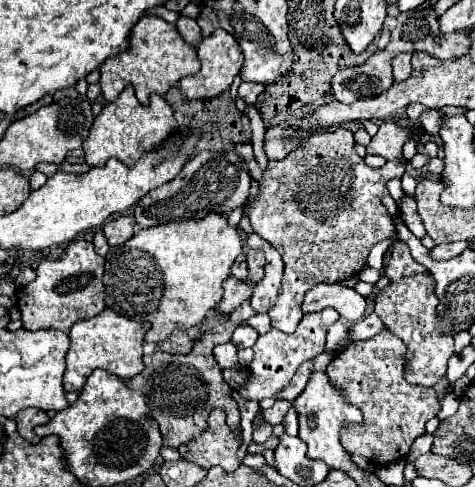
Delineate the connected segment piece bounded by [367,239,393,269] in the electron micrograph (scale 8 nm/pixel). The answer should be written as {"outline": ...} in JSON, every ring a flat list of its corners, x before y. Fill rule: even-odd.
{"outline":[[381,241,379,245,375,245,371,251,369,251,369,259,367,259,367,265,373,267,373,269,381,269,383,267,383,255,387,251,387,247,391,245,393,241]]}

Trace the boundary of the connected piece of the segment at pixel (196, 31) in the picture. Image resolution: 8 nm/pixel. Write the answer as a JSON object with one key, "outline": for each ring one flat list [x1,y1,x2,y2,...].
{"outline":[[179,15,179,19,177,19,175,25,177,25,181,37,183,37,189,45,195,47,195,45,201,41,201,29,199,29,199,25,197,25,195,19,185,17,185,15]]}

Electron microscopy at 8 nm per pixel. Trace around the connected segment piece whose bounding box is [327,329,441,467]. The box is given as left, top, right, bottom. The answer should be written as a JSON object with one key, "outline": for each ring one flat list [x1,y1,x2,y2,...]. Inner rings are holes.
{"outline":[[387,329,371,339,349,345,327,367,329,379,335,381,349,403,359,407,363,413,361,425,343,427,341,445,351,455,361,455,379,467,393,461,403,461,413,441,425,433,425,423,437,417,437,413,441,411,435,389,407,383,403,369,405,343]]}

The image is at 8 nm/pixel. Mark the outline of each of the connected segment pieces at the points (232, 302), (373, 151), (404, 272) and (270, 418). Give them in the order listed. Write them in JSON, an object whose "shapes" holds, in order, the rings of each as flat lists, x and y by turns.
{"shapes":[[[229,277,229,279,223,283,223,289,225,289,225,295,223,295,221,303,217,305,223,315,229,315,229,313,235,311,243,301,249,301,249,299,251,299,251,287,247,285,247,281,239,281,239,279,235,279,235,277]],[[381,123,375,137,367,145,367,155,381,155,387,161,401,159,401,149,405,141,411,139,411,127,401,127,397,123]],[[397,239,393,245,393,253,389,259,389,265,385,267,385,275,389,277,389,281,399,281,403,277,415,275,415,273,423,273,425,267,415,263,415,259,409,253,409,247,405,241]],[[275,401,275,405,273,405,271,409,263,411,263,417,265,417,267,423,277,425,277,423,283,421,283,417,287,415,289,409,291,409,291,403,289,403,289,401]]]}

